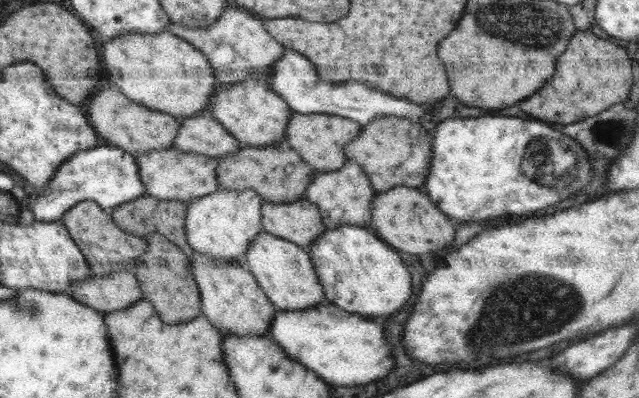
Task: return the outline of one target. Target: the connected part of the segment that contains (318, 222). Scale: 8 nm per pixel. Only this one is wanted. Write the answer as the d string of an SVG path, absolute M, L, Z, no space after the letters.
M305 197L292 203L263 200L260 227L263 232L287 239L303 249L308 249L326 231L318 206Z

